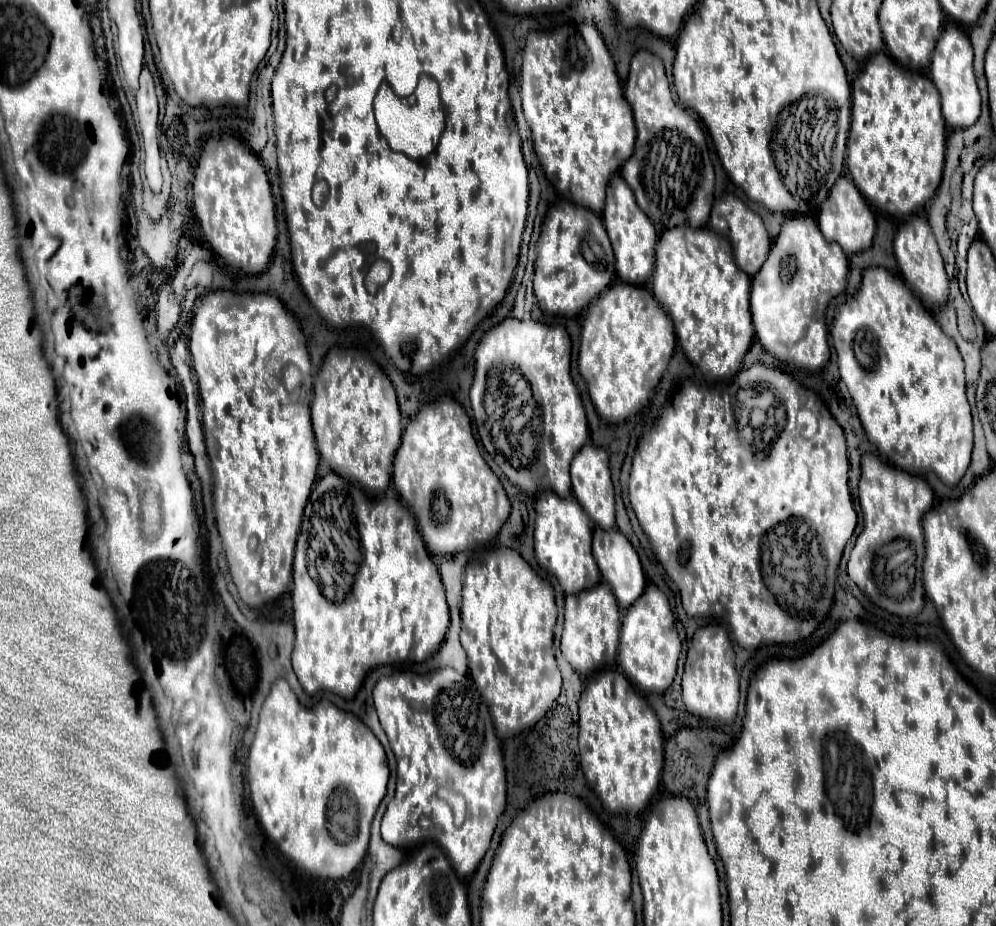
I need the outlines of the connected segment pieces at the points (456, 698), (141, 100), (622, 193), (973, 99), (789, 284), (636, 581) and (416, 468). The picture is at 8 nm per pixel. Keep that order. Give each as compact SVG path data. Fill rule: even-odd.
M442 668L426 676L410 672L392 674L378 680L374 688L374 706L398 760L396 796L382 818L382 838L392 846L402 848L410 842L432 836L446 850L456 874L460 878L470 878L490 846L498 816L506 808L504 756L500 740L494 734L494 724L490 722L490 710L482 704L478 688L470 684L468 676L460 676L450 668ZM442 678L452 686L440 688L438 680Z
M148 66L142 68L140 88L136 90L136 102L138 102L138 122L140 122L144 150L146 150L146 176L148 176L150 188L154 190L154 194L158 194L162 186L160 144L158 144L158 100L156 100L154 80Z
M614 174L608 182L602 220L604 220L604 226L608 230L608 236L610 236L610 242L614 248L618 276L624 282L634 284L634 286L644 284L654 270L654 246L656 246L658 234L656 234L656 228L650 222L650 218L646 218L646 214L642 214L642 210L638 210L638 204L634 202L634 194L630 194L630 186L626 186L626 182L622 182L620 174Z
M946 24L930 64L932 80L942 94L942 116L950 128L972 126L980 116L980 92L974 78L974 50L968 36L956 26Z
M794 216L790 220L786 220L782 224L782 230L778 234L778 238L774 240L772 244L772 250L770 250L770 256L768 260L764 262L762 270L754 276L752 280L752 292L750 292L750 310L752 310L752 322L754 322L754 332L756 332L756 338L758 342L764 346L766 352L770 352L774 358L782 360L782 362L788 362L788 364L796 364L798 368L802 370L808 370L808 372L818 372L826 366L826 362L830 360L830 348L828 348L828 332L826 332L826 322L824 322L824 312L826 312L826 306L828 302L836 296L836 294L842 294L844 288L846 288L846 276L848 276L848 258L846 254L842 252L842 248L836 244L836 242L826 242L826 238L822 238L822 234L818 234L818 224L814 218L810 216Z
M594 528L594 542L592 542L592 552L596 558L596 564L600 568L602 580L608 582L614 590L614 596L618 600L618 604L622 608L632 606L640 596L642 590L646 586L646 578L644 578L644 570L640 564L640 558L632 546L632 542L620 532L620 530L602 530L602 528Z
M452 396L422 406L408 422L392 476L396 490L416 514L432 554L460 554L494 540L510 514L506 492L478 450L470 418Z

